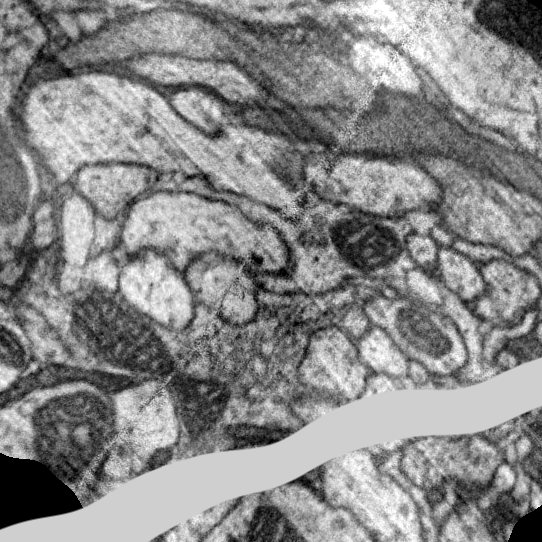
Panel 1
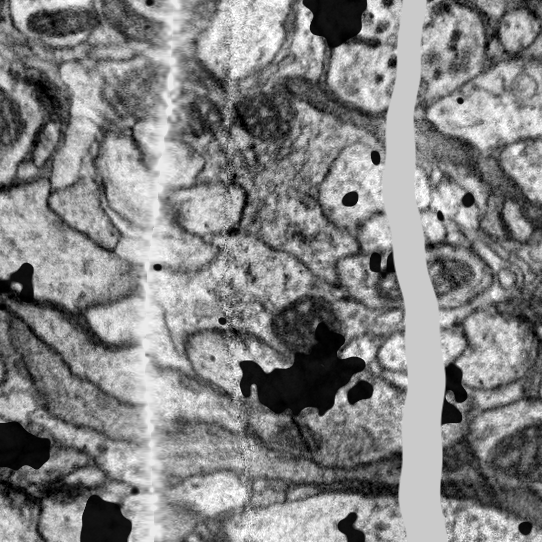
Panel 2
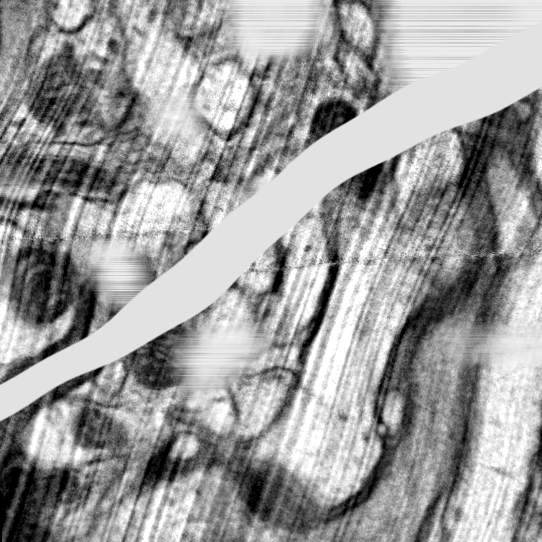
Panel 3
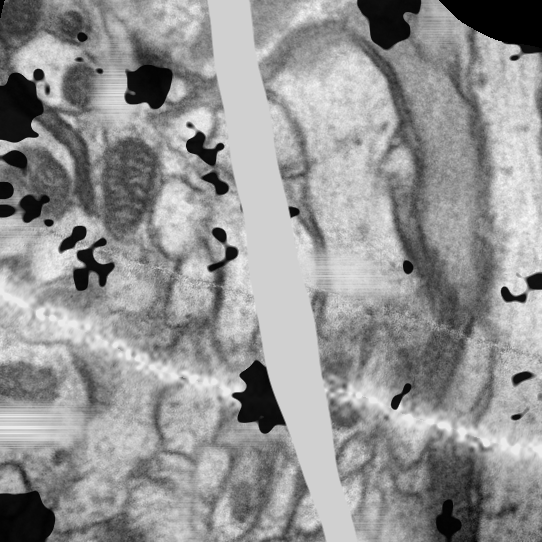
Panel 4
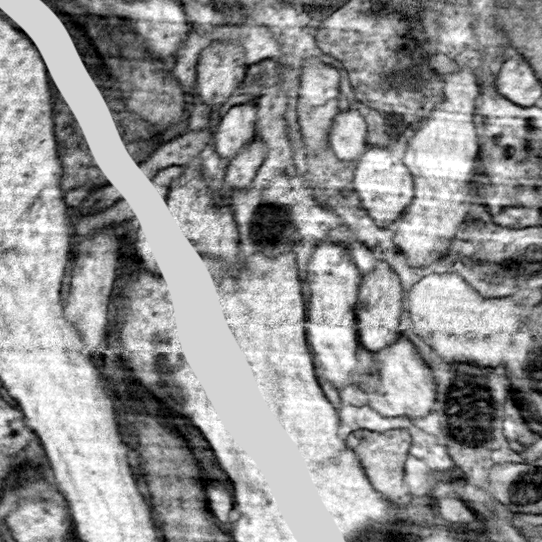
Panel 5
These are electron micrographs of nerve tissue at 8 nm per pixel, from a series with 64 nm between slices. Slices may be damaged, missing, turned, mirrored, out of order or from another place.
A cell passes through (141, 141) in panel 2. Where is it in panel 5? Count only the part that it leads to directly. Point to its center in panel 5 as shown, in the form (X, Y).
(401, 382)

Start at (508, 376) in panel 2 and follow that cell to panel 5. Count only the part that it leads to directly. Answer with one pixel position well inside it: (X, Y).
(221, 70)

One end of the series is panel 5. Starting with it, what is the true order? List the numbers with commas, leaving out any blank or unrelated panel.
5, 3, 4, 1, 2

